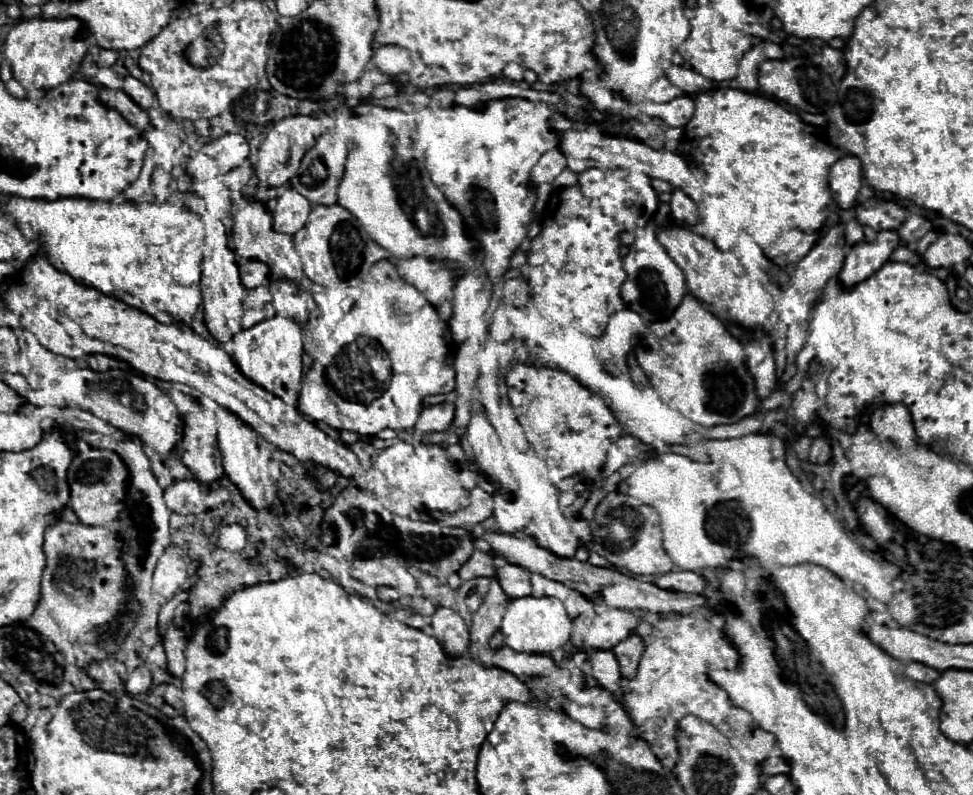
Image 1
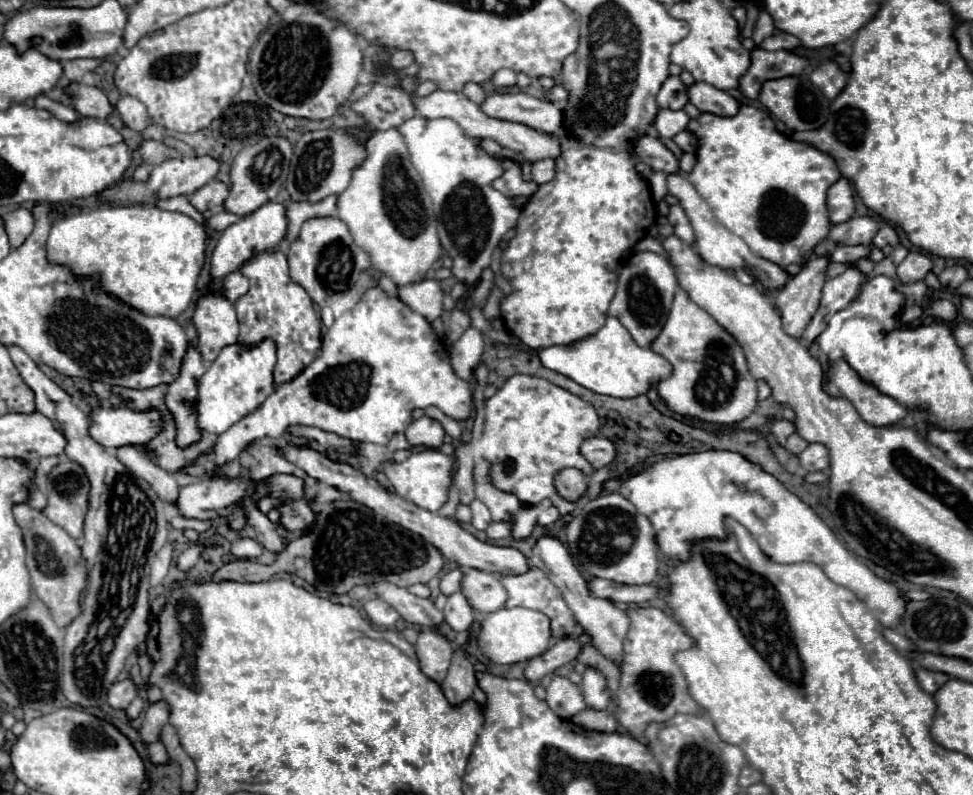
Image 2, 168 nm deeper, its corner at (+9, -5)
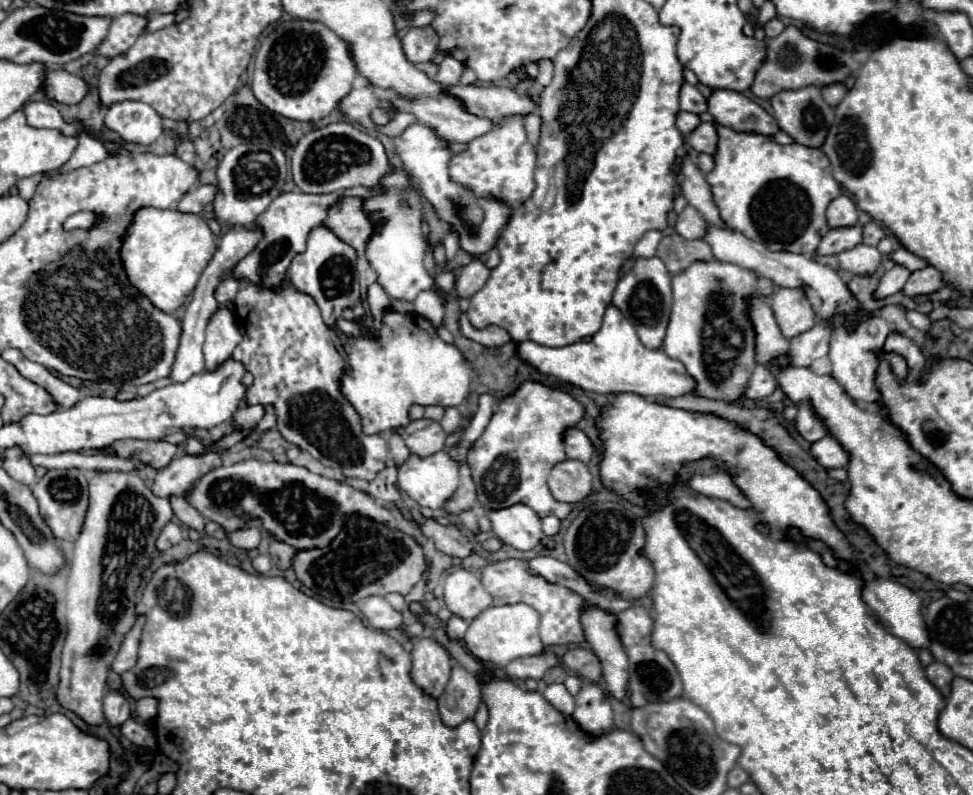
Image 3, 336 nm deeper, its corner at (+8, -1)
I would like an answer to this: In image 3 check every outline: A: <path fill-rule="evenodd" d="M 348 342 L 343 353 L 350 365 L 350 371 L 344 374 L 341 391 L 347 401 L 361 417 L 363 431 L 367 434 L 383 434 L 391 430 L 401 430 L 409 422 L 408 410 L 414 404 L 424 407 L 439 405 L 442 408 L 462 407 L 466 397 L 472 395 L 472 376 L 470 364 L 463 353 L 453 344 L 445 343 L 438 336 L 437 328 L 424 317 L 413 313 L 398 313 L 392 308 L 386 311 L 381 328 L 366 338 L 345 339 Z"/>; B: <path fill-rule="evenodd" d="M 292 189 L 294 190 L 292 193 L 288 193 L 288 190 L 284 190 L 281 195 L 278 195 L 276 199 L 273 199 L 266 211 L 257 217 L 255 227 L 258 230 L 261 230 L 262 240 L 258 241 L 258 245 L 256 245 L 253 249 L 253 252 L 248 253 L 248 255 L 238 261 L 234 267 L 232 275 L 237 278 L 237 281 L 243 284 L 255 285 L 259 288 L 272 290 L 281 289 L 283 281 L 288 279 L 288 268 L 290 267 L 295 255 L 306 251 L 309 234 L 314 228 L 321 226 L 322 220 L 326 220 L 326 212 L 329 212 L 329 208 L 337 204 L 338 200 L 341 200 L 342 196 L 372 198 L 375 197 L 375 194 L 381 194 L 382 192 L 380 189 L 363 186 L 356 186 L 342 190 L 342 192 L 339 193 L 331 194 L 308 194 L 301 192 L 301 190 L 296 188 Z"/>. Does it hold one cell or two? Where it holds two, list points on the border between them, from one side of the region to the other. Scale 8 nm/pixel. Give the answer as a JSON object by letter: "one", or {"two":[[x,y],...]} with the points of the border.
{"A":"one","B":"one"}

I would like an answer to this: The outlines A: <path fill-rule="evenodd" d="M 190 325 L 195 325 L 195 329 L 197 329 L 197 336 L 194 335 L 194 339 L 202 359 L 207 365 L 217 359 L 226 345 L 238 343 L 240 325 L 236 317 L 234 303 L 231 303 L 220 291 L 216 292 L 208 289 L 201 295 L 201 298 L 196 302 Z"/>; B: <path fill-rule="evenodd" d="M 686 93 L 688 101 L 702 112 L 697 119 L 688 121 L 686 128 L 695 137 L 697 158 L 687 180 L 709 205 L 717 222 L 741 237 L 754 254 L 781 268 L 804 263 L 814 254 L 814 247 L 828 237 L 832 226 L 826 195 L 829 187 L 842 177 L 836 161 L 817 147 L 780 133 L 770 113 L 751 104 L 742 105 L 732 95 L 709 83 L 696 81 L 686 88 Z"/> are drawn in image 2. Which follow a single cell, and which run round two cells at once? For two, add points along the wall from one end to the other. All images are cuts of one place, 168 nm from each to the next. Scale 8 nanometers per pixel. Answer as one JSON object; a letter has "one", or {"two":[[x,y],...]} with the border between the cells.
{"A":"one","B":{"two":[[739,103],[736,112],[732,115],[722,116],[713,112],[702,113]]}}

